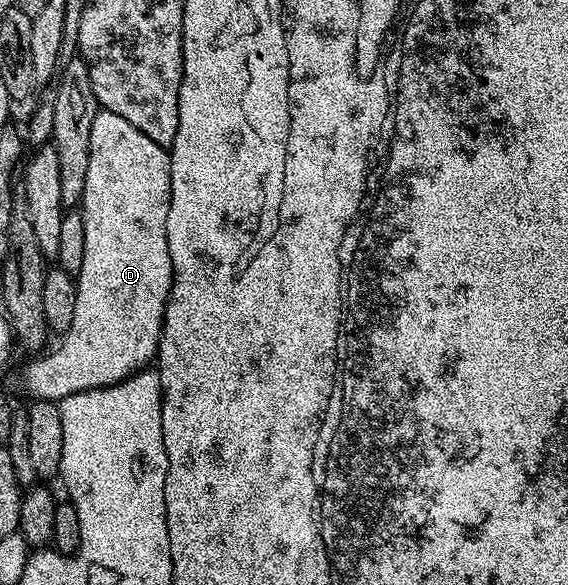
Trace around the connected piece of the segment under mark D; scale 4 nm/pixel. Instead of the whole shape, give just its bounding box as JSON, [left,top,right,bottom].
[21,110,173,402]

